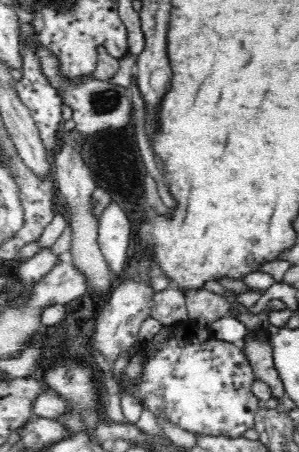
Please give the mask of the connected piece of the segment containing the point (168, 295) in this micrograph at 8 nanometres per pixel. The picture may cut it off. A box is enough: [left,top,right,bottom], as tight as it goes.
[151,287,188,325]

